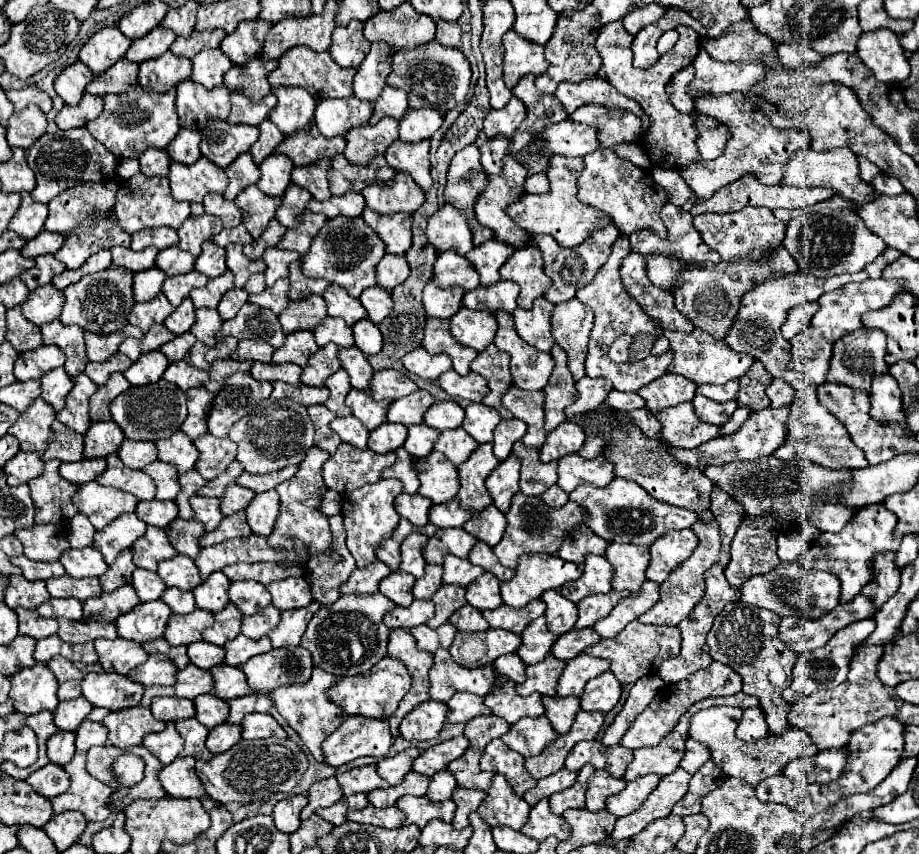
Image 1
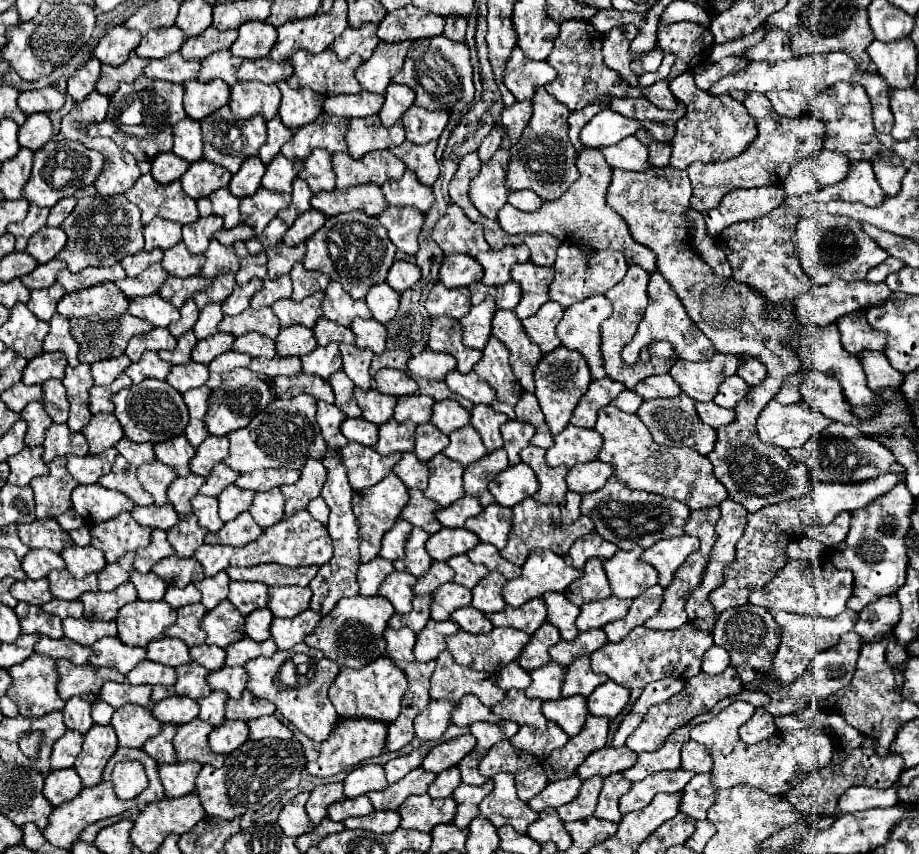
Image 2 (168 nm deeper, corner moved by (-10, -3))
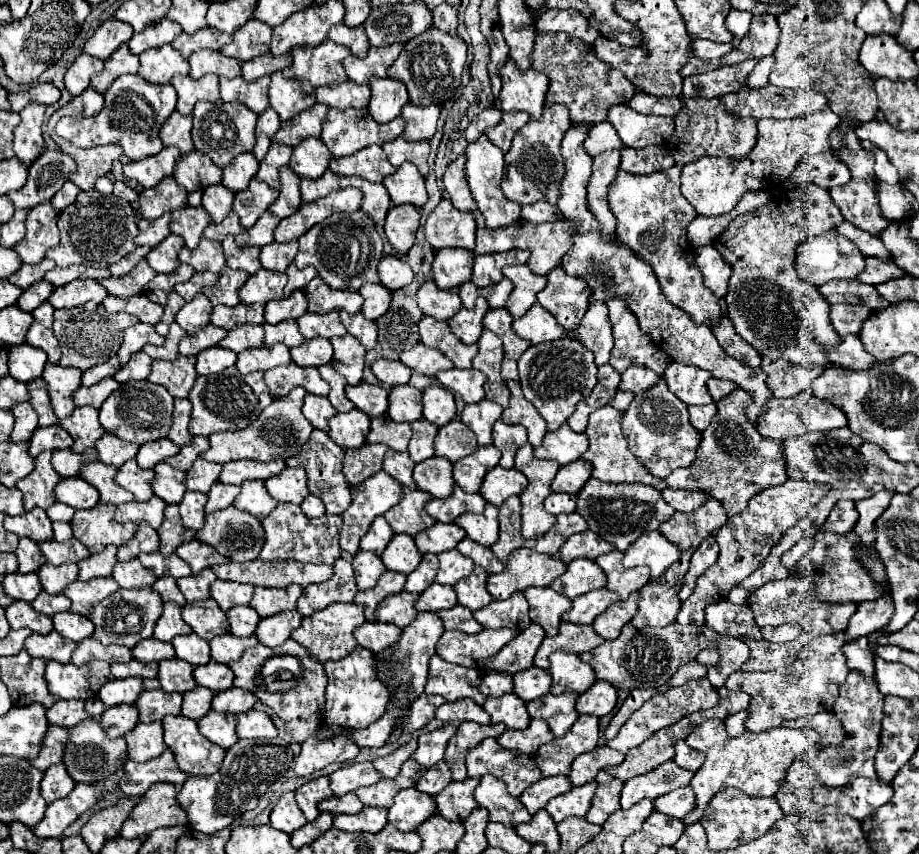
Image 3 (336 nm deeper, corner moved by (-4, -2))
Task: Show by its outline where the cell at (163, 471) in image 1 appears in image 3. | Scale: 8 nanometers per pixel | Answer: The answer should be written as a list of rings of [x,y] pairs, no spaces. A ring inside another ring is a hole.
[[[135,458],[119,468],[115,482],[125,490],[133,492],[139,502],[145,502],[153,496],[153,470],[141,470]]]

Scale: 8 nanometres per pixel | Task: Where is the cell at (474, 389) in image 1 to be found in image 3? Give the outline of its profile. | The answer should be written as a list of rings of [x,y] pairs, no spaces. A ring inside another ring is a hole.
[[[451,368],[445,372],[439,372],[435,376],[439,380],[439,384],[451,392],[461,394],[461,398],[471,404],[471,402],[479,402],[483,400],[483,384],[485,384],[485,374],[469,368],[469,370],[459,370],[459,368]]]

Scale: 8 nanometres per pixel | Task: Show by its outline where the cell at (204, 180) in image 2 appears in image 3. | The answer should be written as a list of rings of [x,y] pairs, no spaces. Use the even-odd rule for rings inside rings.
[[[191,150],[189,154],[183,154],[179,158],[173,178],[187,192],[195,192],[195,190],[203,190],[211,184],[219,184],[221,168],[213,166],[213,162],[207,154],[199,154],[197,150]]]

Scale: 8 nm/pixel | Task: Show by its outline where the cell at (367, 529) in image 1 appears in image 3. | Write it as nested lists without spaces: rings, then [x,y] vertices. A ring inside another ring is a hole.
[[[385,470],[373,474],[371,478],[367,478],[365,482],[357,484],[357,486],[351,486],[351,496],[353,496],[353,502],[351,506],[343,512],[343,526],[341,526],[341,548],[349,554],[357,554],[359,550],[359,540],[365,536],[365,532],[369,530],[371,522],[385,514],[389,508],[393,508],[399,500],[401,500],[401,484],[397,480],[393,480],[389,474],[385,474]]]

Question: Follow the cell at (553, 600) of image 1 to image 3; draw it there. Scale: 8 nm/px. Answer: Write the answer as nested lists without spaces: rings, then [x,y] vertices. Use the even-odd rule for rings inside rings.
[[[527,588],[525,596],[529,600],[529,616],[535,624],[543,626],[547,636],[557,634],[561,616],[571,608],[571,600],[553,592],[551,588]]]

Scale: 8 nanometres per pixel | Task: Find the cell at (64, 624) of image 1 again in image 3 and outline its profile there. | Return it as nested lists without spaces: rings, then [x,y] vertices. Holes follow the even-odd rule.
[[[73,612],[55,614],[53,616],[53,624],[55,624],[55,630],[63,638],[73,640],[73,642],[81,642],[83,638],[93,636],[93,630],[95,630],[95,624],[87,616],[73,614]]]

